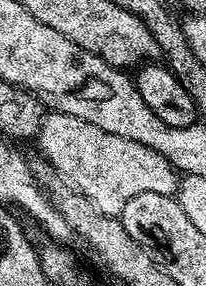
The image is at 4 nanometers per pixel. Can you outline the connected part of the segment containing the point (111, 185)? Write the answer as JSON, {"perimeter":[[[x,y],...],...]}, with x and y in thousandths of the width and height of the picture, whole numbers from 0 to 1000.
{"perimeter":[[[233,388],[204,409],[170,497],[291,615],[320,626],[311,633],[524,755],[583,759],[597,720],[617,720],[617,703],[655,692],[655,678],[845,682],[850,591],[791,538],[752,538],[752,524],[694,510],[694,497],[519,469],[519,455],[403,413]]]}

